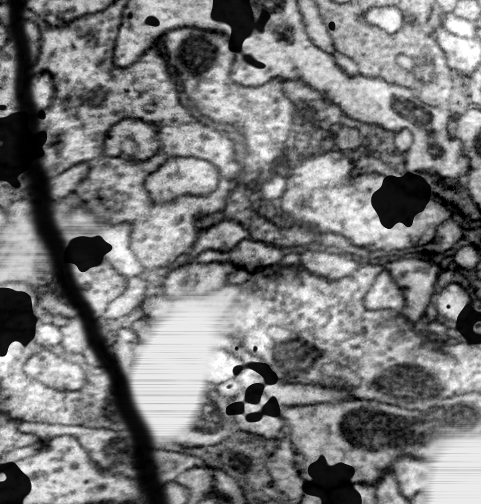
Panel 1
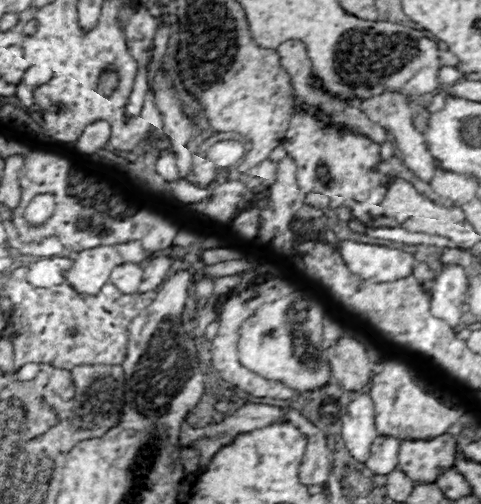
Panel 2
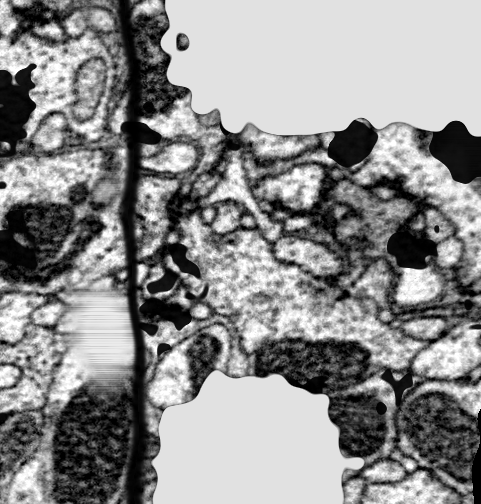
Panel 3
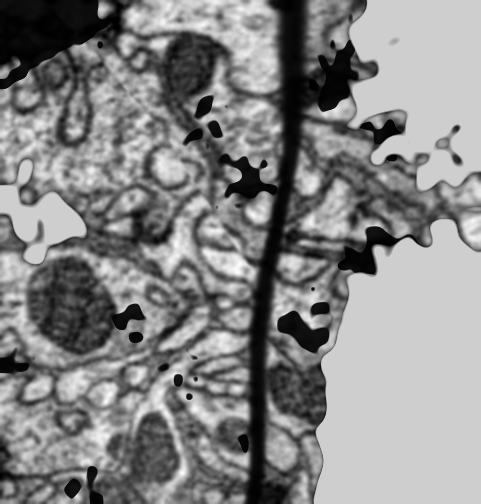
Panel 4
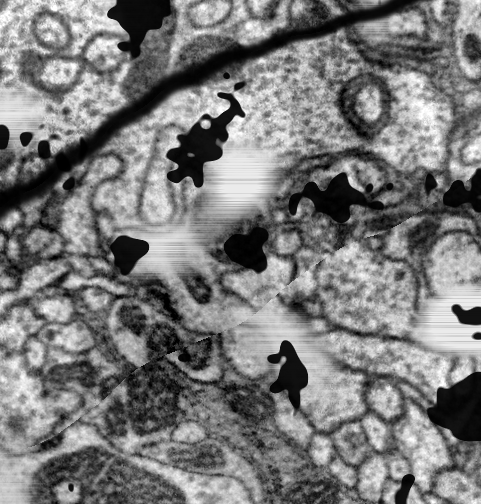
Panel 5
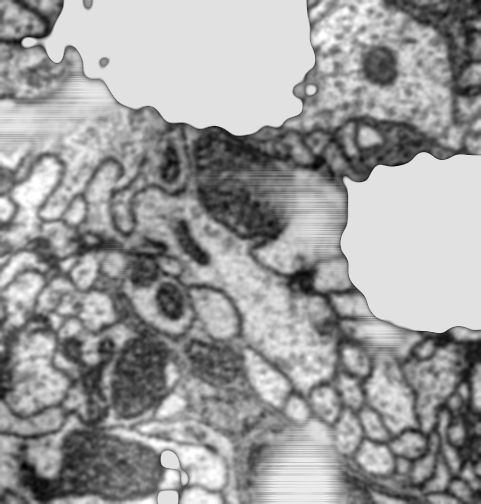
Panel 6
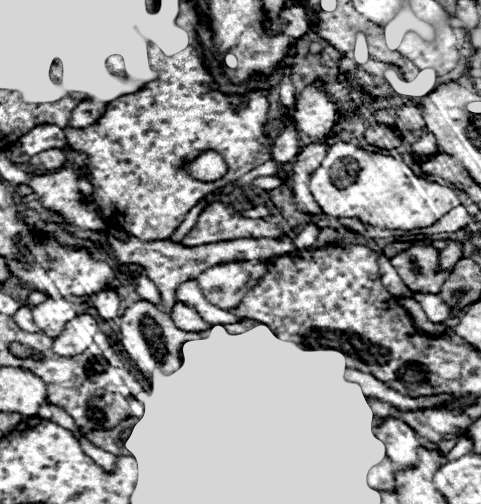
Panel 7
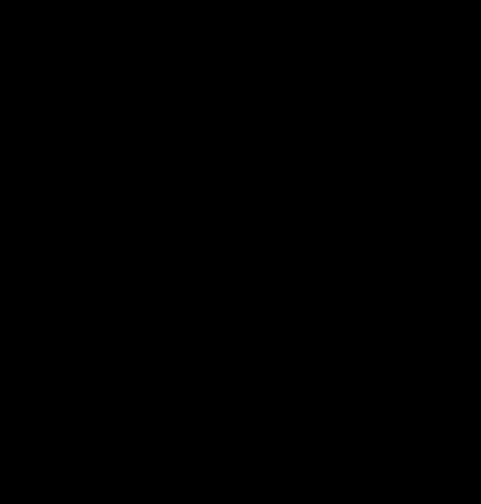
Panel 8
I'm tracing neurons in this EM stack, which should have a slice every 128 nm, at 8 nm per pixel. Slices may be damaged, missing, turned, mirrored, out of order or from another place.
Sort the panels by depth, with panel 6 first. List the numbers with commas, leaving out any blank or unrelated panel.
6, 5, 7, 1, 4, 2, 3

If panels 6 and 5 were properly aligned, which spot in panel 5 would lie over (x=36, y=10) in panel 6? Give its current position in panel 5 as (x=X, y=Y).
(x=60, y=58)

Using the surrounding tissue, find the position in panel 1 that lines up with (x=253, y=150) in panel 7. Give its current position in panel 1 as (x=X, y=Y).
(x=251, y=165)

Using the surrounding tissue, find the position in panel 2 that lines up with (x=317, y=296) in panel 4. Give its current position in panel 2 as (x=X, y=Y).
(x=387, y=288)

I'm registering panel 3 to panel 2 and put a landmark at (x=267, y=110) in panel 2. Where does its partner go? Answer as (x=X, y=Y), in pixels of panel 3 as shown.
(x=213, y=121)

